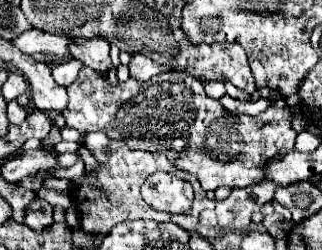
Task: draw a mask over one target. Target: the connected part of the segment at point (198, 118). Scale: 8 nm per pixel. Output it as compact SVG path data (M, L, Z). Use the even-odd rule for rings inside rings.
M82 67L82 71L78 73L78 79L80 81L74 81L68 87L70 105L62 113L68 127L84 133L102 131L112 139L122 139L130 149L164 153L172 165L196 175L204 191L214 191L220 185L228 185L228 187L254 185L262 181L262 167L266 167L266 163L278 161L286 153L294 151L296 131L292 129L292 123L290 123L292 113L288 109L278 109L272 105L258 117L230 115L216 99L210 99L204 93L202 81L186 73L176 73L176 71L160 73L150 81L136 81L130 77L128 81L112 87L106 77L94 73L92 69Z

